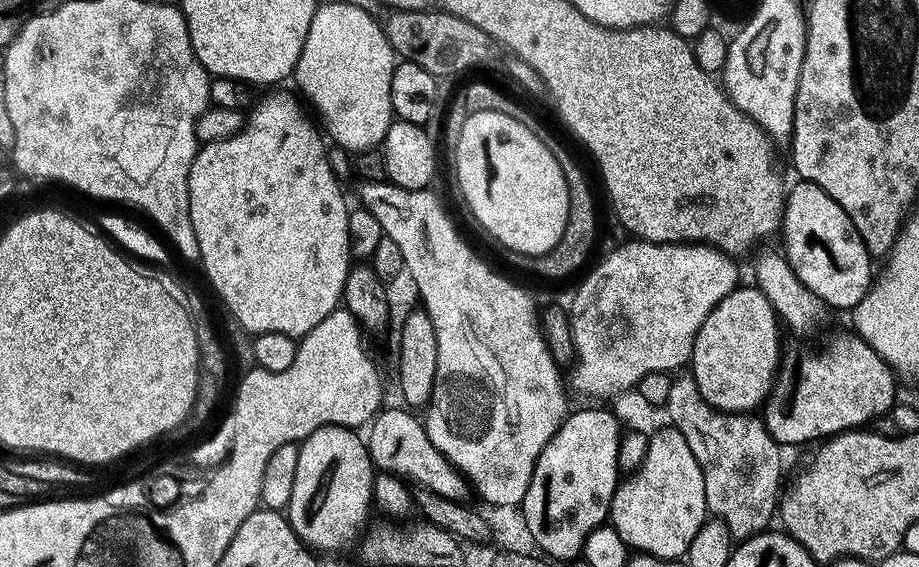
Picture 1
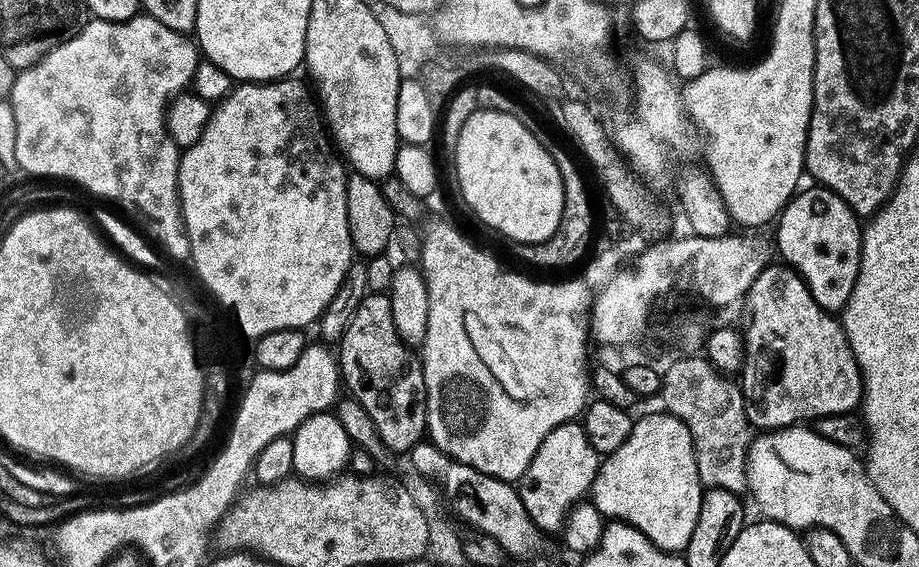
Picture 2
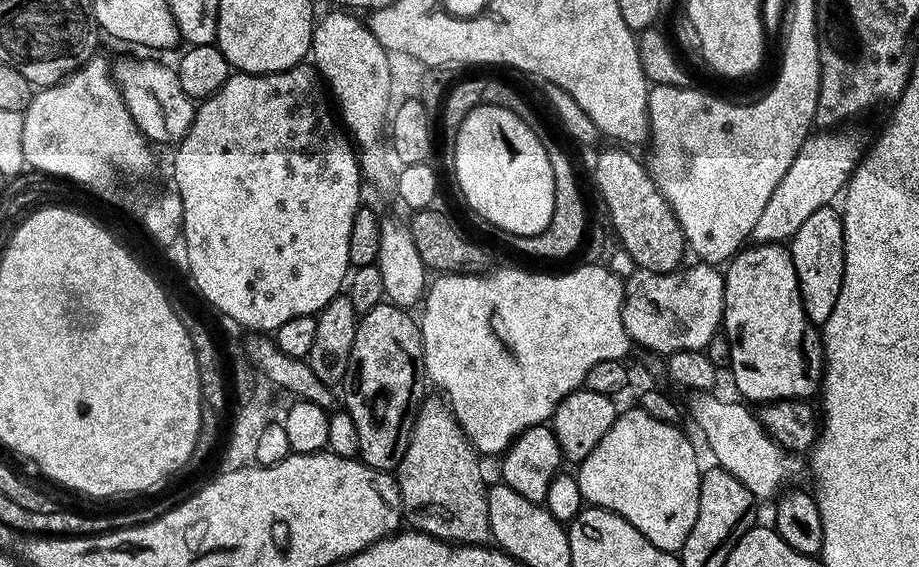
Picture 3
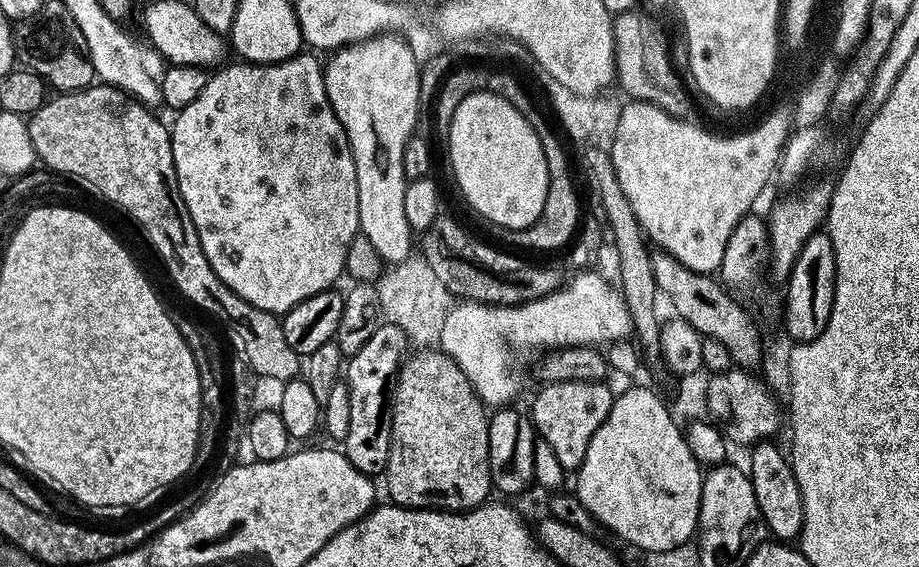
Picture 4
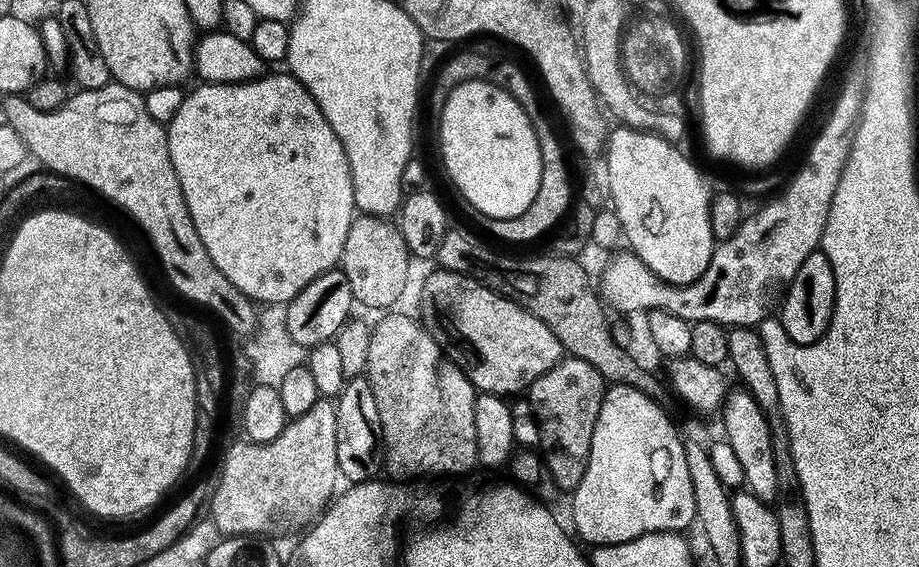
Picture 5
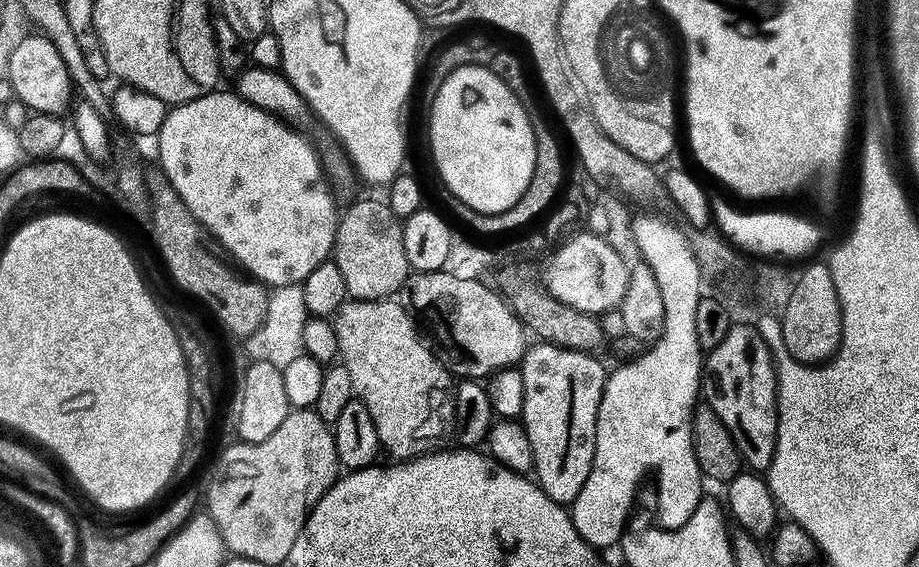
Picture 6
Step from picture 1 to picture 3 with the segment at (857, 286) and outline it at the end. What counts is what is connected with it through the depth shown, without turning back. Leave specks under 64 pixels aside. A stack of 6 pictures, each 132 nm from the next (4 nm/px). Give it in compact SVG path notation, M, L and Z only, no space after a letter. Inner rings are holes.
M829 206L814 210L802 226L793 234L790 251L794 270L800 287L802 306L813 325L822 326L834 311L834 302L838 302L838 290L842 290L844 277L844 221L839 211Z

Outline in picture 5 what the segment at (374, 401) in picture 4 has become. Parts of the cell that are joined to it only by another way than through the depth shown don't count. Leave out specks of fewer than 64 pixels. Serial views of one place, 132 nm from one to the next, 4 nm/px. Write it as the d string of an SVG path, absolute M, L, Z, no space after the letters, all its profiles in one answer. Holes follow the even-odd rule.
M367 375L356 376L349 379L345 383L344 389L341 390L339 396L335 397L334 400L336 406L336 421L338 422L338 466L340 467L340 475L347 481L349 485L353 484L365 484L368 480L375 480L381 475L382 469L384 468L384 439L382 438L382 422L378 422L378 402L374 402L374 390L370 386Z

